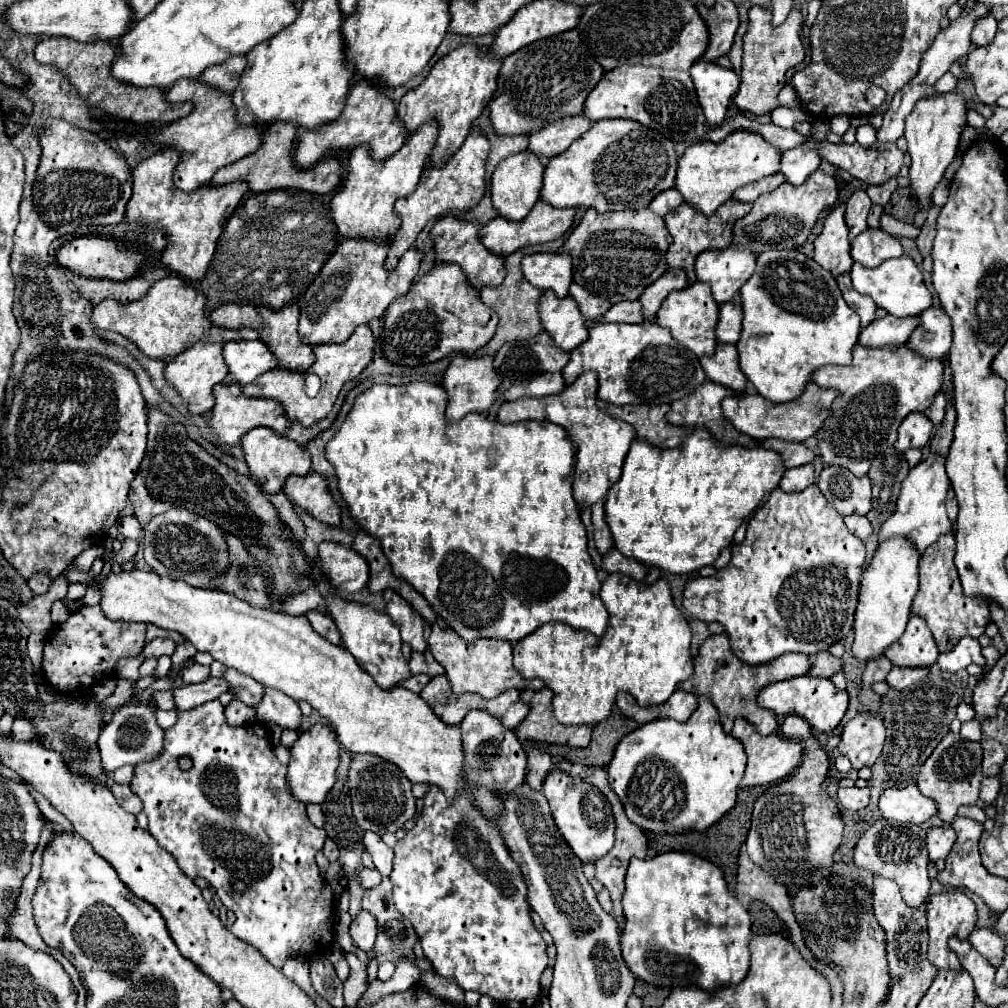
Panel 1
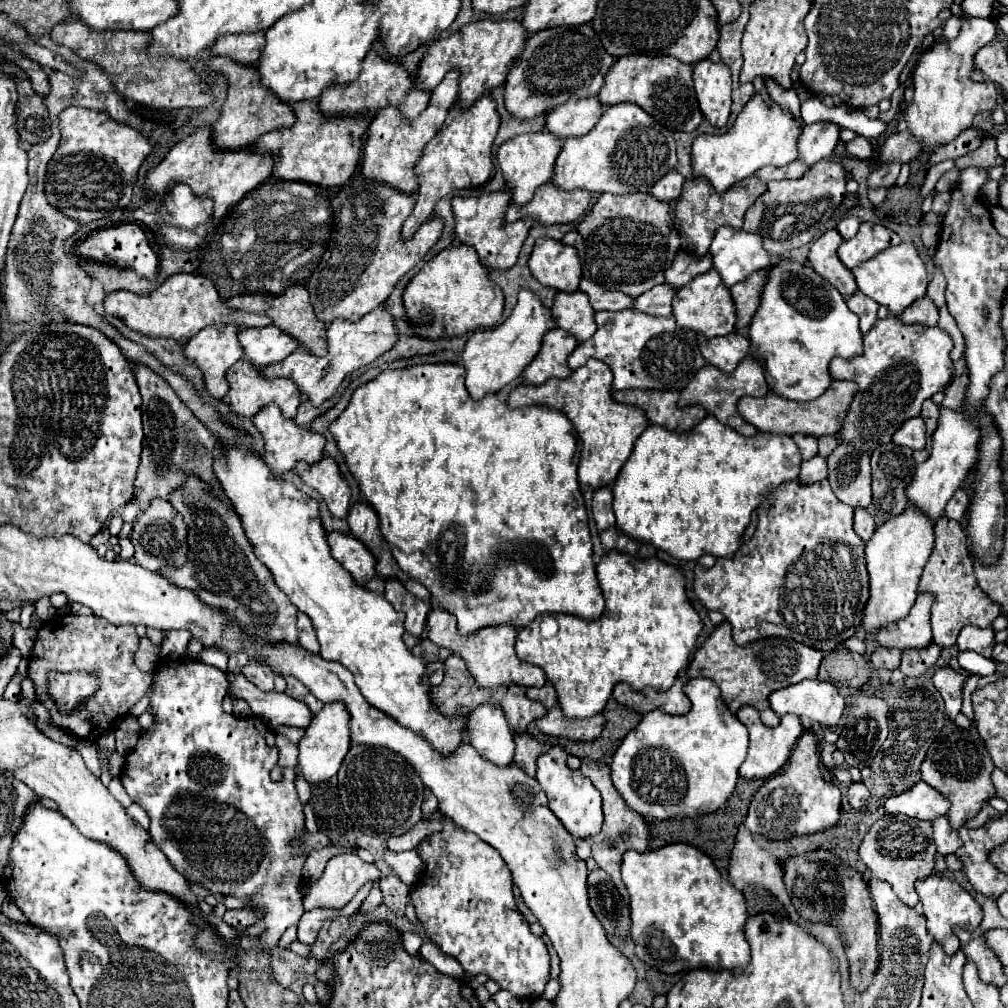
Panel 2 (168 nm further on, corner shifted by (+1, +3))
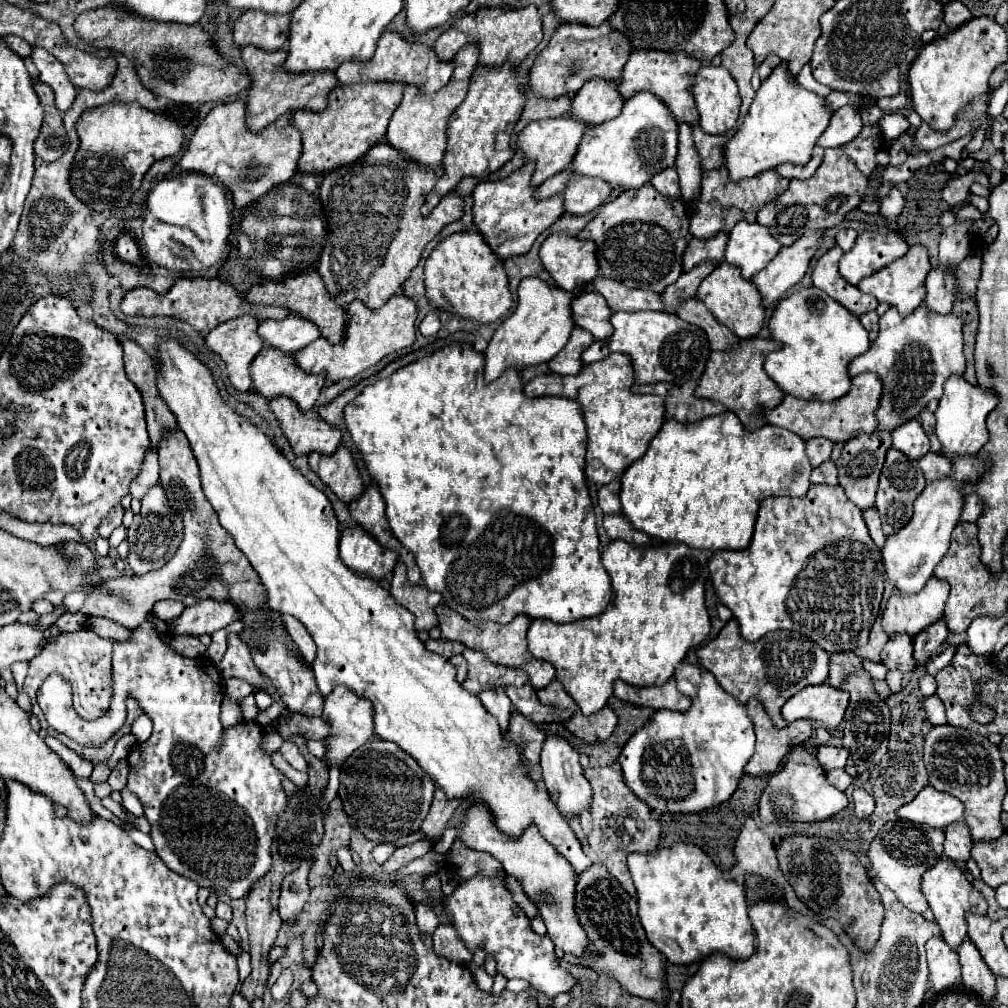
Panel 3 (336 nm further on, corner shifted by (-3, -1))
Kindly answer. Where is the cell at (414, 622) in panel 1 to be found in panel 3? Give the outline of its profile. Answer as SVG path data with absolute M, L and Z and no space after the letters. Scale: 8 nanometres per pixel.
M402 562L396 564L394 568L394 578L392 578L392 596L396 598L398 604L406 606L414 614L414 626L416 630L430 630L438 624L436 618L436 606L442 598L440 592L430 592L422 584L410 584L406 578L406 566Z

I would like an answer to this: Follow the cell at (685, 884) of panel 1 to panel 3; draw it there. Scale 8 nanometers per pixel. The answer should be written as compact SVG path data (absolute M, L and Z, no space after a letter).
M674 844L654 854L630 854L628 868L638 892L640 922L646 930L650 944L654 944L668 958L670 964L692 964L714 952L728 954L730 958L746 960L754 952L754 930L748 918L748 904L744 888L734 880L726 880L716 864L692 844Z

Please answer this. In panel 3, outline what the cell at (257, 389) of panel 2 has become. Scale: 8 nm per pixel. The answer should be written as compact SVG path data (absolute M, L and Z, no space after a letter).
M264 346L262 352L256 356L254 364L250 366L250 374L252 374L254 390L258 394L262 394L268 400L272 400L274 396L290 396L292 400L296 400L296 404L302 412L308 412L314 406L314 402L318 400L318 394L326 382L326 374L304 372L302 368L298 368L294 354L280 352L278 348L270 348L270 346Z

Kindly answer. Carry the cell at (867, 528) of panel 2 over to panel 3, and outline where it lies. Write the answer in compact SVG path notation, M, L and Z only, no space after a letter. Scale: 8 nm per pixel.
M868 508L868 510L864 510L862 514L864 514L864 520L866 520L866 526L868 526L868 530L870 530L872 540L878 544L878 548L882 548L884 542L886 542L886 536L884 536L884 532L882 532L882 522L880 522L878 510L876 510L876 508Z

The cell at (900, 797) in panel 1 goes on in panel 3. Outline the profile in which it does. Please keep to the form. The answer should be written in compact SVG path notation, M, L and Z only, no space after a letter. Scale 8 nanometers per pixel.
M930 784L922 788L922 792L910 802L904 804L898 810L900 818L912 820L912 822L924 822L934 828L946 828L952 822L962 820L964 806L960 800L946 792L938 792Z

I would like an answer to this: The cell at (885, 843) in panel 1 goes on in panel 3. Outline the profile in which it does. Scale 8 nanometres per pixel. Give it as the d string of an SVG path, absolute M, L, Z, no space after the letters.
M898 820L898 822L888 822L880 828L880 832L870 844L868 858L872 862L872 868L878 874L878 880L890 886L890 890L896 892L898 900L906 908L922 914L928 910L928 902L920 890L920 876L942 856L942 844L944 844L942 828Z

